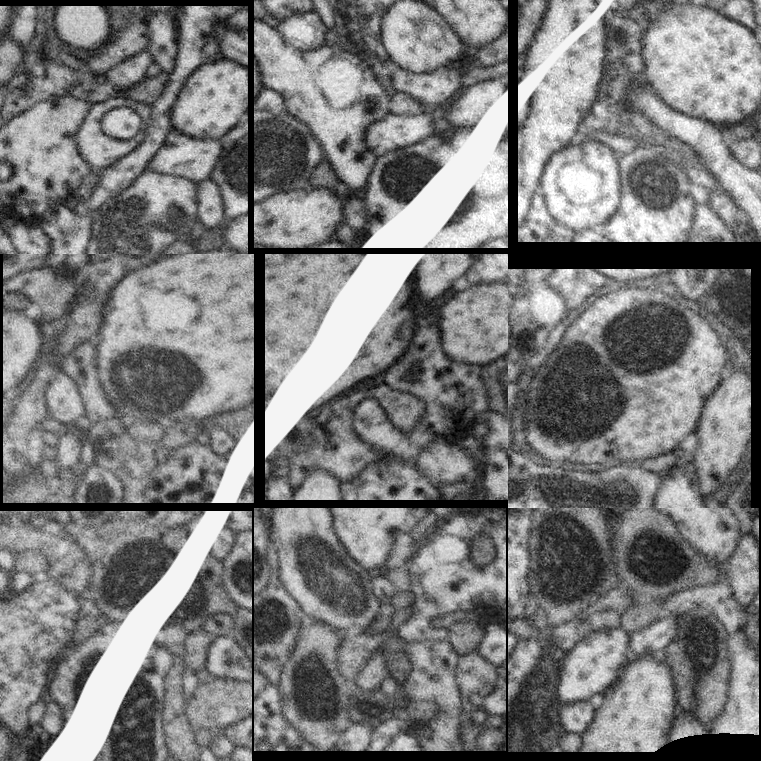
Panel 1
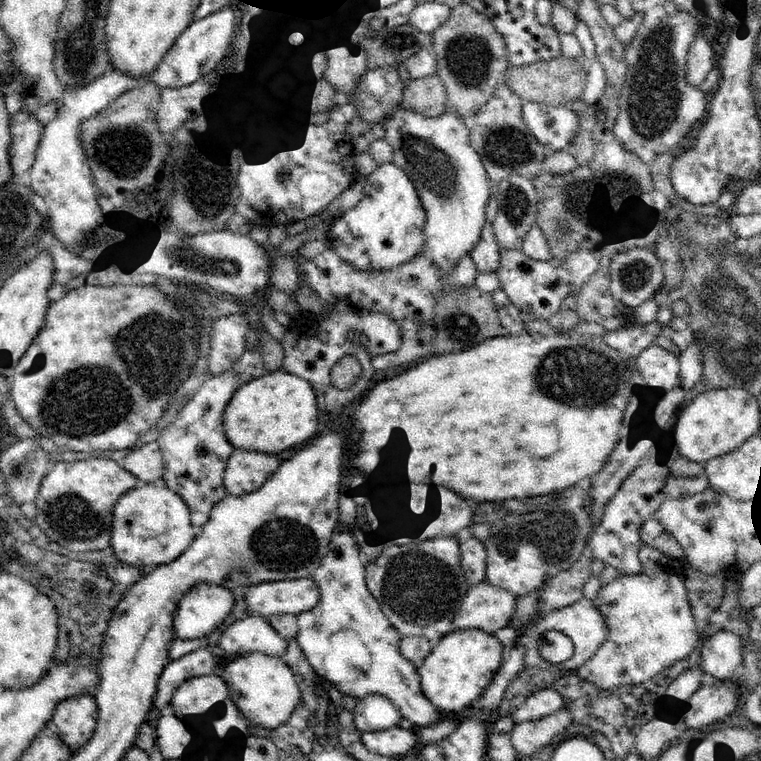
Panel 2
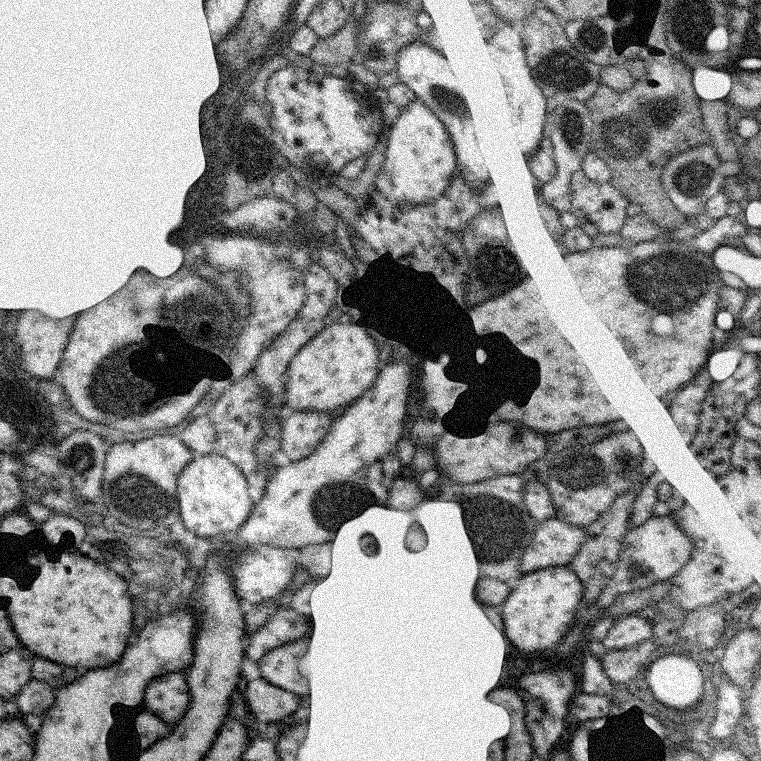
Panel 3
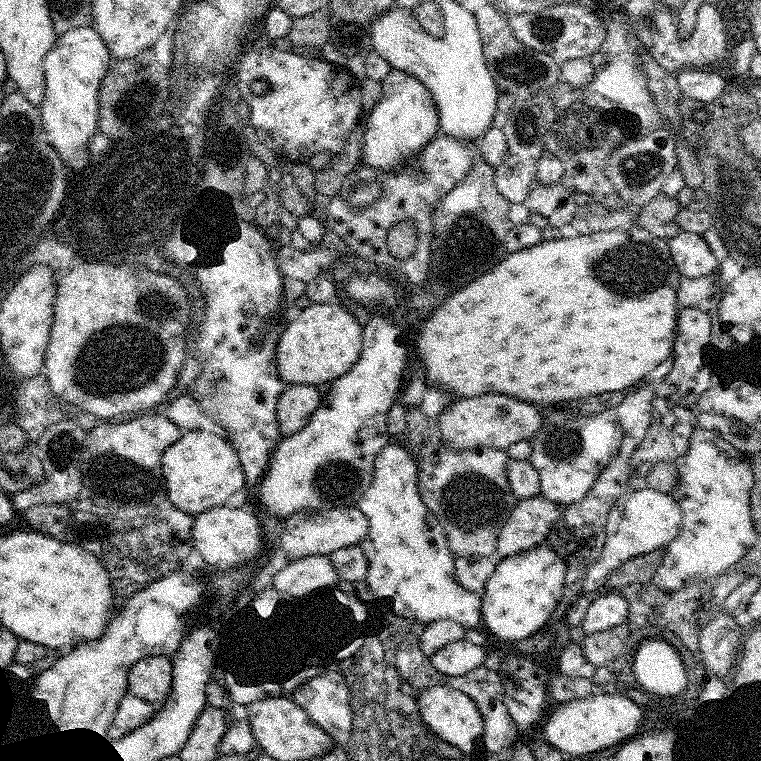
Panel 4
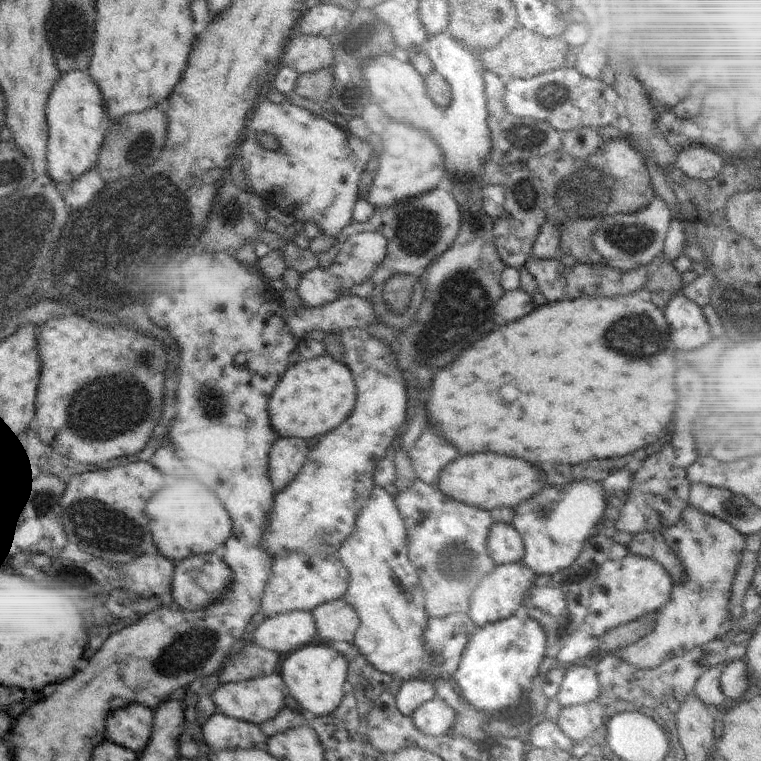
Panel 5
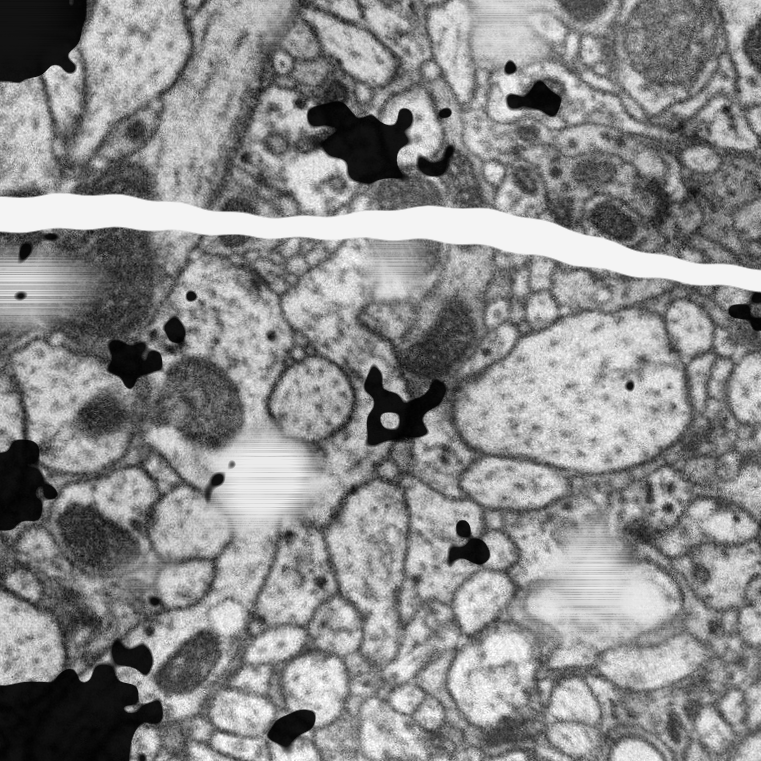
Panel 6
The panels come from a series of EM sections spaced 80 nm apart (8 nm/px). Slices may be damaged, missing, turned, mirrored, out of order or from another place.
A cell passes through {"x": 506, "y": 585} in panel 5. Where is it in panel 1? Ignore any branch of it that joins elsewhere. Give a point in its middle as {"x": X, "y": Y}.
{"x": 181, "y": 154}

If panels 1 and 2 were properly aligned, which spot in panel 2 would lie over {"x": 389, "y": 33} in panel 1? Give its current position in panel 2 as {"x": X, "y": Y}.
{"x": 291, "y": 696}

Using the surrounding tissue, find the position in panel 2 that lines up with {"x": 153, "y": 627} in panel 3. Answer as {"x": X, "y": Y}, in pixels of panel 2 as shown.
{"x": 69, "y": 649}

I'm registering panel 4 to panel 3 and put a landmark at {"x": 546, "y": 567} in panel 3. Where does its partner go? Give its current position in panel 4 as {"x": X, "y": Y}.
{"x": 531, "y": 544}

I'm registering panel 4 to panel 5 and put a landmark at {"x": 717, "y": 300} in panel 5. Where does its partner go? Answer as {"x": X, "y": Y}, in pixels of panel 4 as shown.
{"x": 720, "y": 226}

